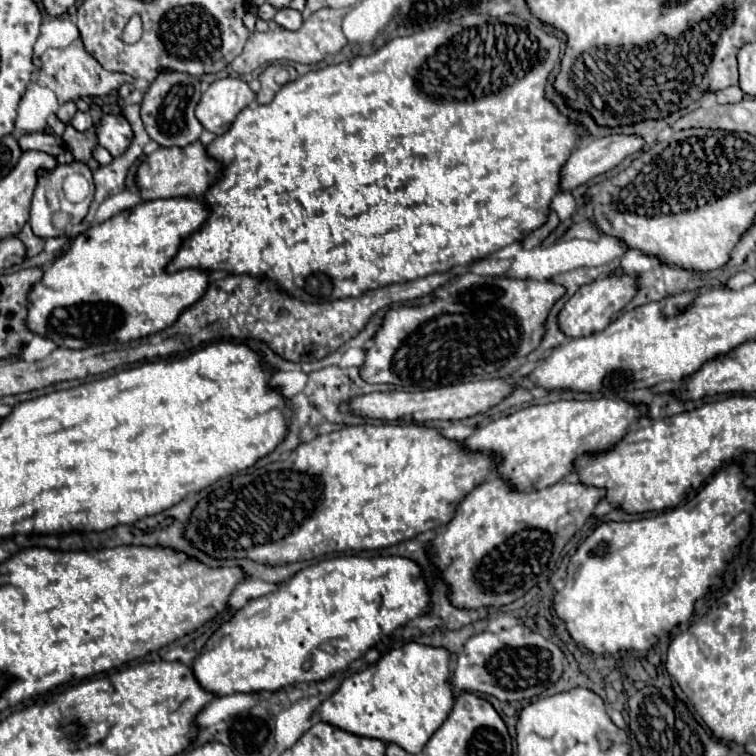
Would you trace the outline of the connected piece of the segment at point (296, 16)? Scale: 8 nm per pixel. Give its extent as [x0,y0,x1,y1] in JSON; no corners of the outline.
[275,9,303,31]

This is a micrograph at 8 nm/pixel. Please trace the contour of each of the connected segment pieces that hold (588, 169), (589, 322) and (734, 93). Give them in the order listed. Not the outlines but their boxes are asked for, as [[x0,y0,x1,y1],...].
[[561,135,645,191],[559,275,639,337],[715,87,743,105]]

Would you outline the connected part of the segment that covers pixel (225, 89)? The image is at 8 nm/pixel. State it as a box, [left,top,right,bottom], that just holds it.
[195,79,255,135]

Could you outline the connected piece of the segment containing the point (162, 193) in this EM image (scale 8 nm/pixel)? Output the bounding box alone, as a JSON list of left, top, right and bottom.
[137,141,219,201]

